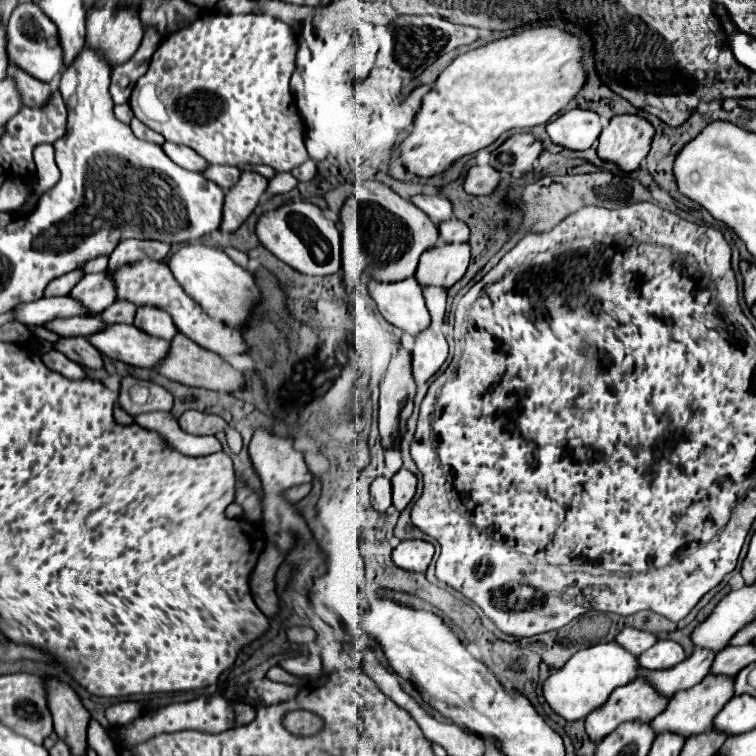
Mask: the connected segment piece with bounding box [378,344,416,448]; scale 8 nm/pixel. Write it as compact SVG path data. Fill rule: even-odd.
M402 344L396 346L384 378L380 382L380 436L382 446L388 448L392 444L392 436L398 430L398 412L406 404L406 400L414 398L416 384L410 376L410 350Z

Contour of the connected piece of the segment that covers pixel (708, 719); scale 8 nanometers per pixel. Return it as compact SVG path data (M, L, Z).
M708 674L700 684L688 688L688 690L682 690L682 692L676 692L670 700L668 700L668 706L662 714L658 714L650 726L654 728L656 734L662 734L662 732L674 732L674 734L680 734L684 738L688 736L694 736L694 734L700 734L700 732L706 732L712 724L712 718L718 714L718 710L734 696L732 692L732 682L734 678L732 676L712 676Z

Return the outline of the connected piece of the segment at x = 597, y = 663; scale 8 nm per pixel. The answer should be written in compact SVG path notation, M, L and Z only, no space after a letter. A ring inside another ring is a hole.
M624 628L622 632L618 632L618 636L614 640L622 648L618 644L614 644L614 642L602 642L602 644L594 644L590 648L582 648L562 668L552 670L552 674L544 680L542 694L544 694L546 702L550 704L550 708L558 716L562 716L568 722L582 720L594 708L604 704L614 688L624 686L624 684L628 684L630 680L636 678L636 668L638 668L638 660L636 658L644 650L648 650L658 638L654 634L650 634L650 632L644 632L644 630Z

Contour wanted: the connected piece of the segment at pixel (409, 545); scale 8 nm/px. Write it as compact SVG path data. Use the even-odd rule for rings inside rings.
M402 540L392 552L394 564L408 572L426 572L432 556L434 546L426 540Z

